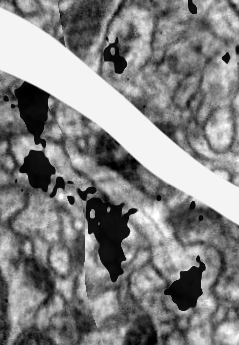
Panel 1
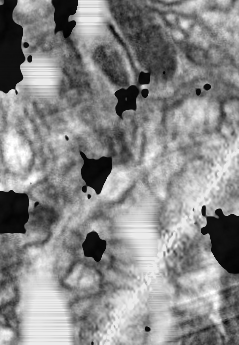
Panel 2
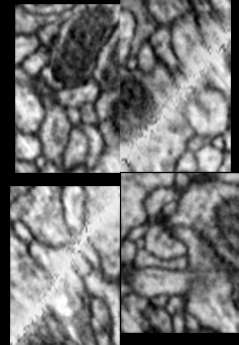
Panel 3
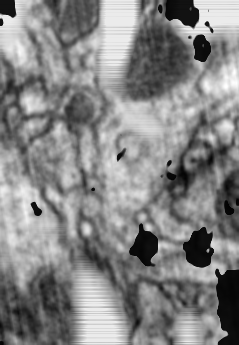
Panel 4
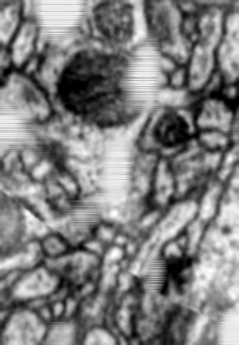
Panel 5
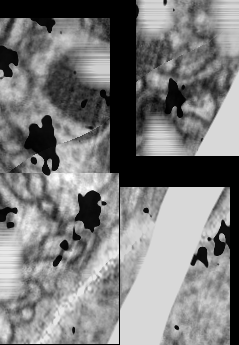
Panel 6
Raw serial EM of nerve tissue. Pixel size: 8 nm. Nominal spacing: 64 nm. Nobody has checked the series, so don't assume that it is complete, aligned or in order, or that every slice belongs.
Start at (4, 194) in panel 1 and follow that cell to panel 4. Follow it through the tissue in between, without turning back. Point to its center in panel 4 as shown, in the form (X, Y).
(32, 127)

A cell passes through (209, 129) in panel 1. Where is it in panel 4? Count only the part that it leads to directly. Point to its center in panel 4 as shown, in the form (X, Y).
(228, 78)

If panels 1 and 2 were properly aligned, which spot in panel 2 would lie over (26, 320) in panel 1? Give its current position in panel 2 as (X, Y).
(203, 306)

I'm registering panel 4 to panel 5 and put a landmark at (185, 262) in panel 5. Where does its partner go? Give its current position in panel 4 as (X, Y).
(78, 242)

